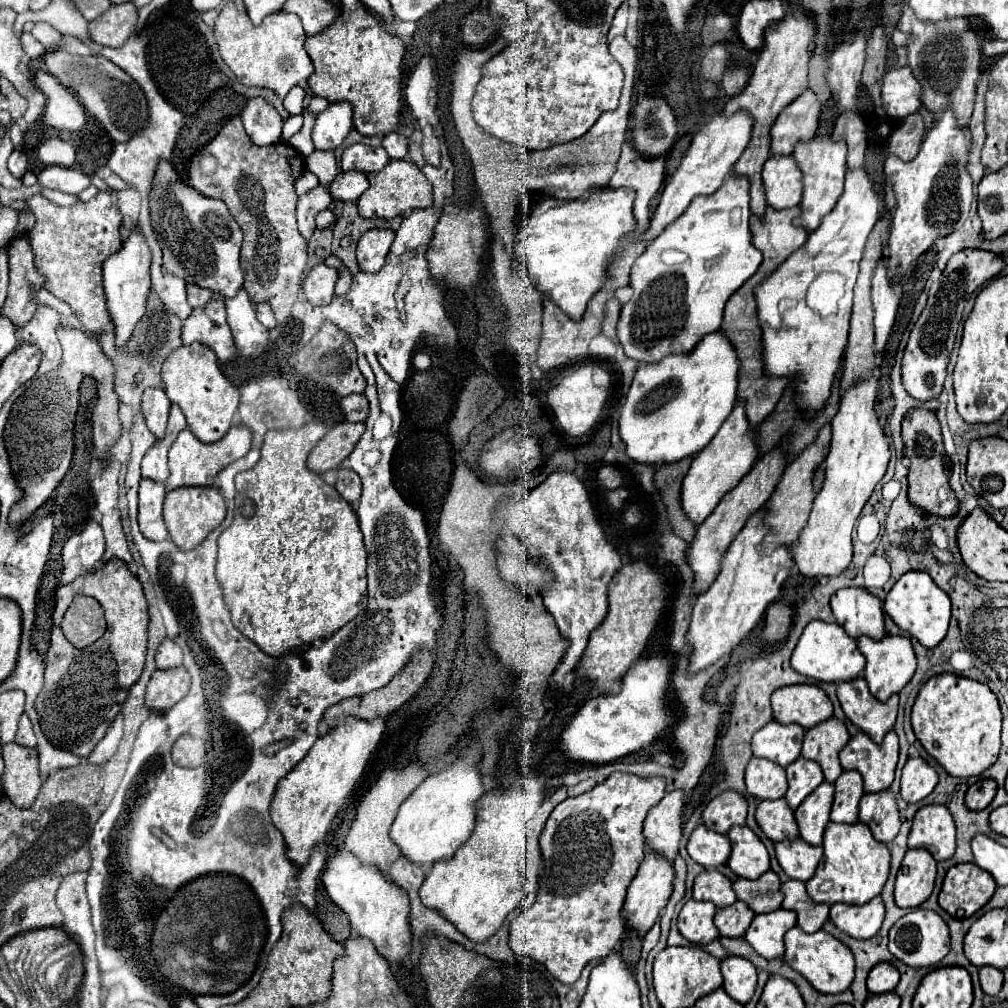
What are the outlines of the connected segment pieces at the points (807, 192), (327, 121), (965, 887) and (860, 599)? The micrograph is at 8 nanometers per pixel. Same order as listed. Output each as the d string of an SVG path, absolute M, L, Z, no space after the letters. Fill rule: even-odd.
M814 137L812 141L800 141L796 143L794 149L794 159L800 167L800 171L804 173L804 195L802 195L802 215L794 221L796 225L802 225L808 231L814 231L824 215L828 215L838 197L842 195L842 187L844 187L844 173L846 173L846 147L844 141L836 141L832 137Z
M338 101L330 103L318 117L312 129L314 149L334 149L352 129L352 105Z
M960 863L946 873L938 903L954 919L966 919L980 911L994 891L996 883L988 871L982 871L974 863Z
M862 587L840 589L832 595L830 607L836 617L836 623L844 627L844 631L852 639L858 639L862 635L882 639L886 635L880 599L870 595L866 589Z

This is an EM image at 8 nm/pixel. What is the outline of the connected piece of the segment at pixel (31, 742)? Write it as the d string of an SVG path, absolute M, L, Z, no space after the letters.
M26 713L20 717L18 731L16 731L16 743L24 745L24 747L36 747L36 737L32 733L32 723L30 723Z

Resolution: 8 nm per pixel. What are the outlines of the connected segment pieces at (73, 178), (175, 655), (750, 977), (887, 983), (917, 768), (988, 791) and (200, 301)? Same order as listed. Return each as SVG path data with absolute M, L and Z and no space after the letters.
M46 167L40 175L38 181L44 187L50 189L58 189L62 193L80 193L82 189L90 187L92 181L88 175L84 175L80 169L72 169L72 167Z
M166 637L156 651L156 665L158 669L172 669L182 665L182 649L172 639Z
M726 957L720 963L724 991L738 1003L746 1005L756 991L756 967L744 957Z
M878 963L868 975L868 993L870 995L884 995L892 993L898 985L898 971L890 963Z
M920 757L908 759L902 769L902 791L900 797L906 803L918 803L928 797L938 783L936 771Z
M982 779L968 789L966 807L970 811L982 811L992 803L994 795L996 795L996 783L992 779Z
M190 283L186 285L186 289L188 289L188 303L192 307L204 307L212 299L212 291L204 291L204 289L190 285Z

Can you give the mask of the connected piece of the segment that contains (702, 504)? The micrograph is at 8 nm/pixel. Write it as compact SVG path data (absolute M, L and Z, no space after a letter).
M736 403L730 417L716 433L716 439L712 439L712 443L708 443L708 447L704 447L700 455L696 455L696 459L690 465L690 471L684 477L682 503L686 515L696 525L700 525L714 511L724 493L728 493L752 469L756 457L756 431L748 431L748 419L744 419L744 403Z

